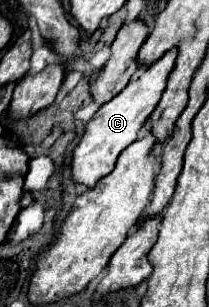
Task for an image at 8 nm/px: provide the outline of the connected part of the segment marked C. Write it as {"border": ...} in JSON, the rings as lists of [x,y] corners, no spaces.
{"border":[[[175,49],[169,51],[167,55],[163,55],[157,63],[153,63],[153,67],[147,67],[139,75],[137,81],[129,83],[119,95],[115,95],[109,103],[105,103],[93,115],[93,119],[85,127],[85,135],[81,137],[79,145],[73,149],[73,157],[71,157],[71,177],[77,185],[95,187],[97,179],[101,179],[101,177],[109,175],[109,171],[113,171],[119,153],[137,139],[141,125],[157,107],[161,93],[165,89],[165,79],[171,73],[173,65],[175,65]]]}

